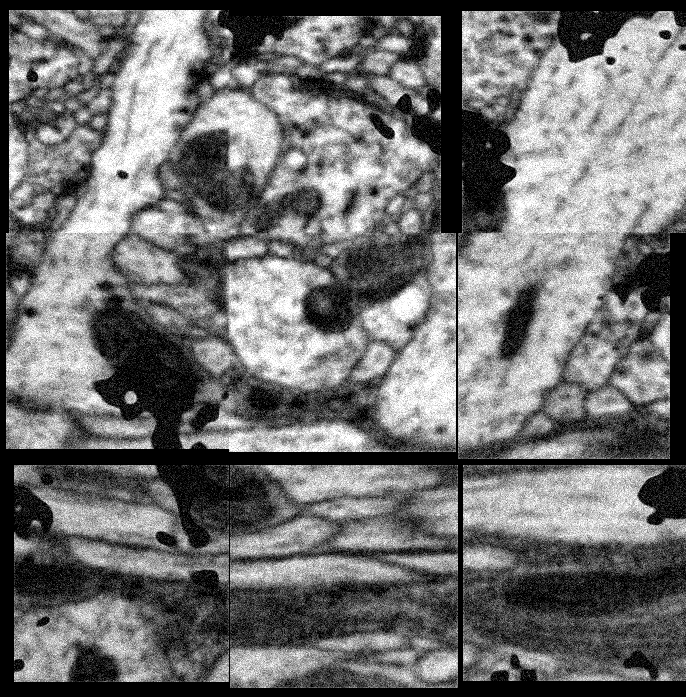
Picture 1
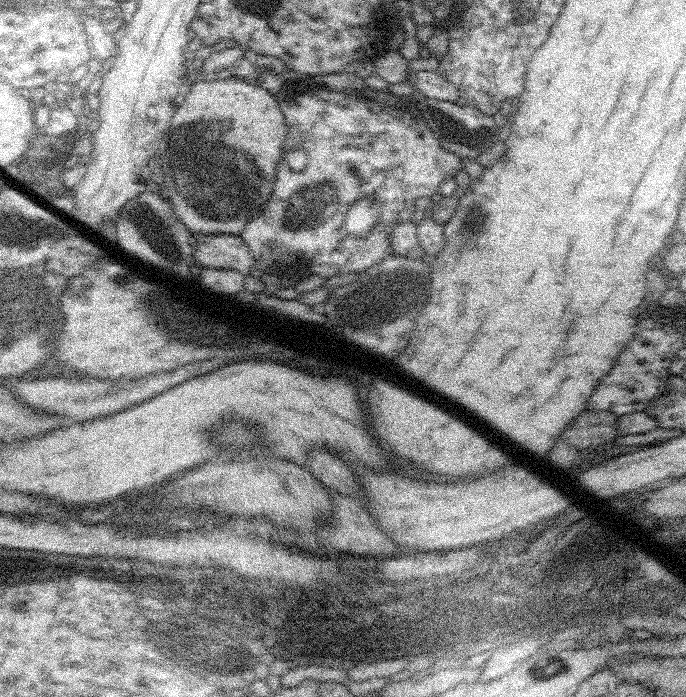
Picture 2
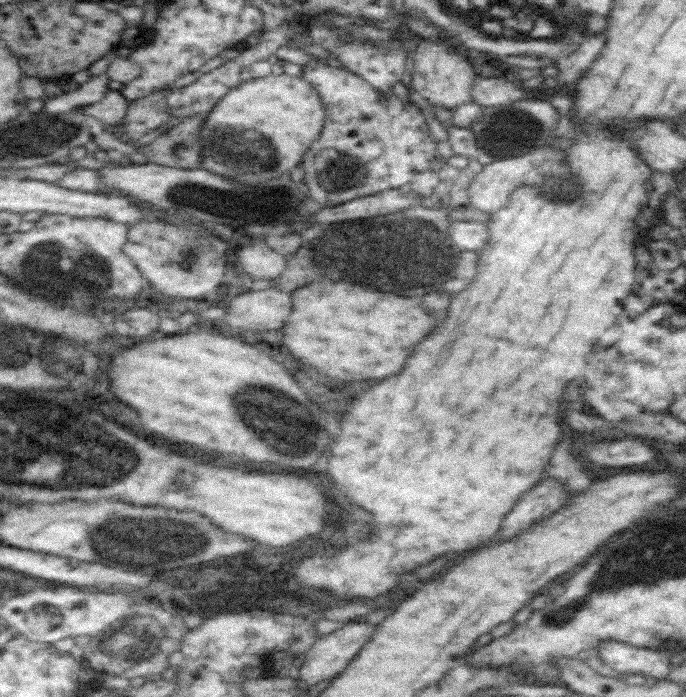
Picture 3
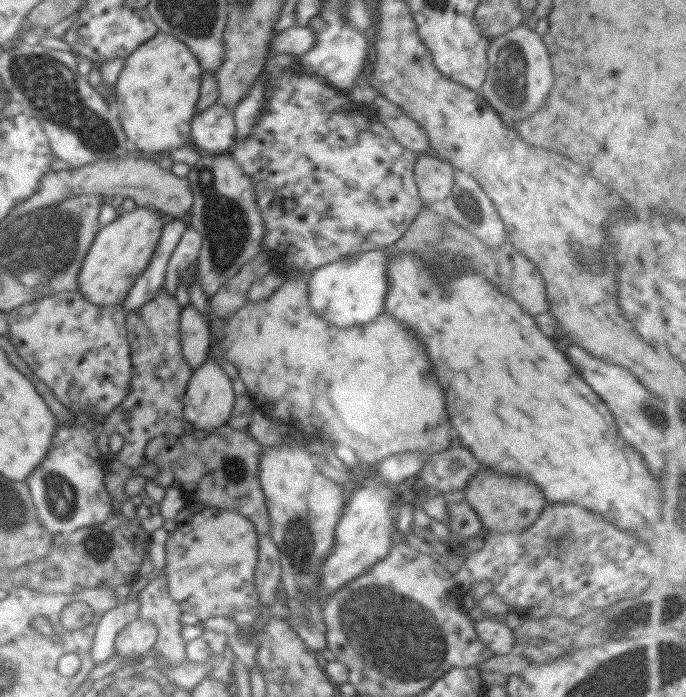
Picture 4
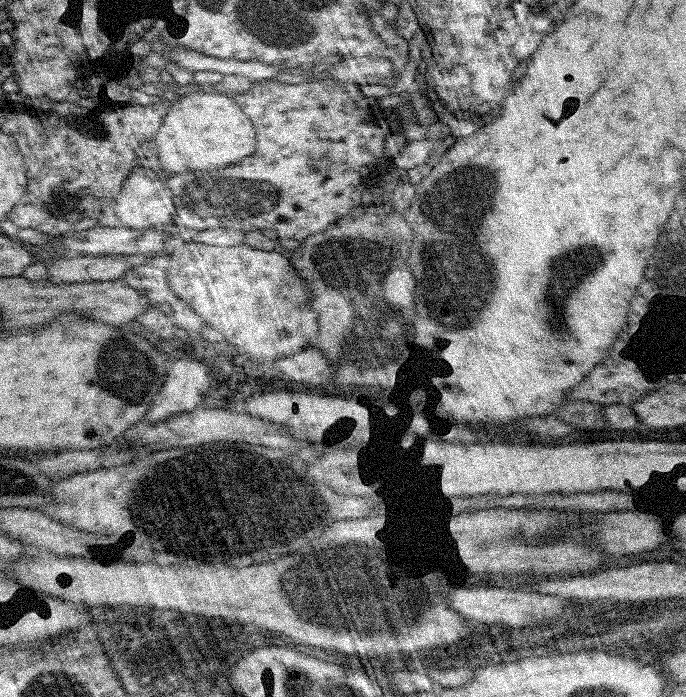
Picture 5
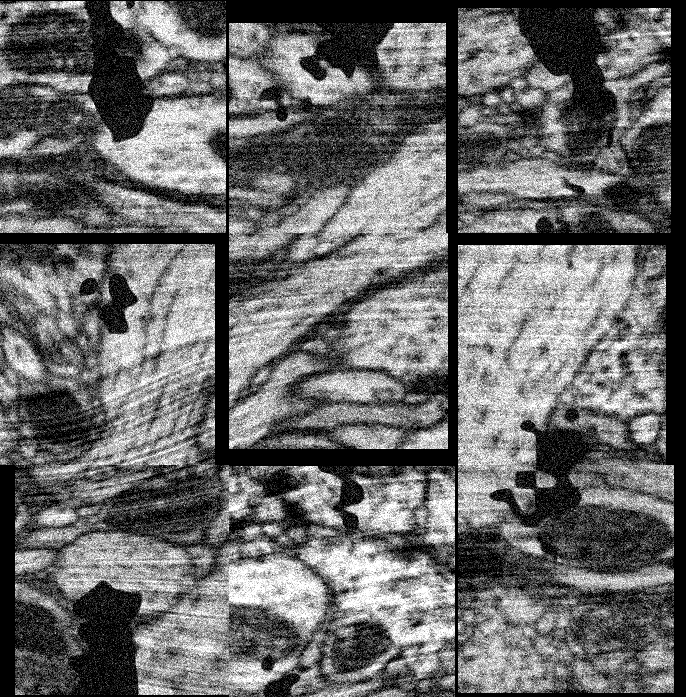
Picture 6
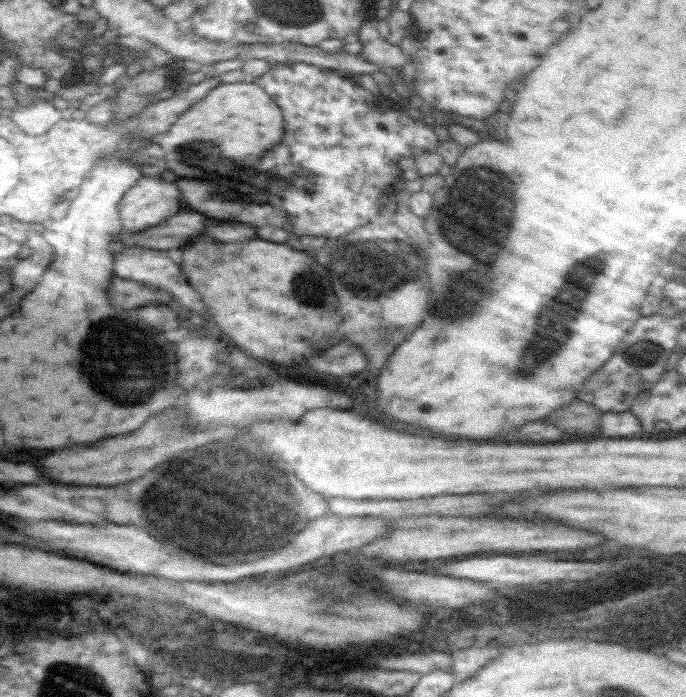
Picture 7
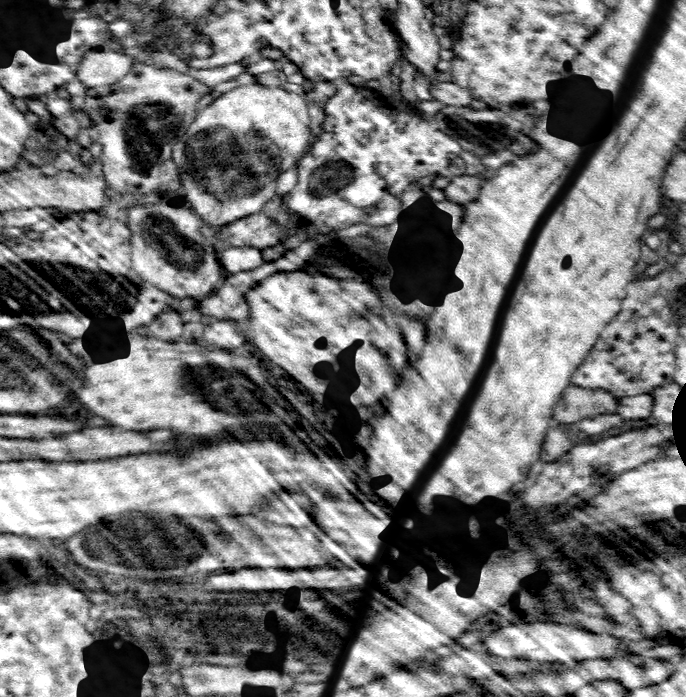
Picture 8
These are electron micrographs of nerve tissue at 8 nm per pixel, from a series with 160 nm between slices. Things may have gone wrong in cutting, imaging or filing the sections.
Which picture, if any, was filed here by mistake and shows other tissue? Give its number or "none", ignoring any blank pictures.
4

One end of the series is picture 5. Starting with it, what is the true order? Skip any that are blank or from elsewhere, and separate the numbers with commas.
5, 7, 1, 2, 8, 6, 3

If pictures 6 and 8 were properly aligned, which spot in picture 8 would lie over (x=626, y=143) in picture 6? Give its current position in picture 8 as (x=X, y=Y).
(x=187, y=148)

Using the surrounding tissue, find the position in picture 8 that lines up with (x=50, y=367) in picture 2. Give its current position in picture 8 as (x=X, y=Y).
(x=44, y=409)

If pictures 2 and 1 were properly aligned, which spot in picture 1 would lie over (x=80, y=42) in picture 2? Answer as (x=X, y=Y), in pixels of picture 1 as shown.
(x=79, y=60)

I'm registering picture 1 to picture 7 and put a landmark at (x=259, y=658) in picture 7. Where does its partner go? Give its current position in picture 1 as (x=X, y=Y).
(x=248, y=632)

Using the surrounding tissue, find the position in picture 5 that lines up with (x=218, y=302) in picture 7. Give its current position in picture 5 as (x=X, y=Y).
(x=220, y=314)

